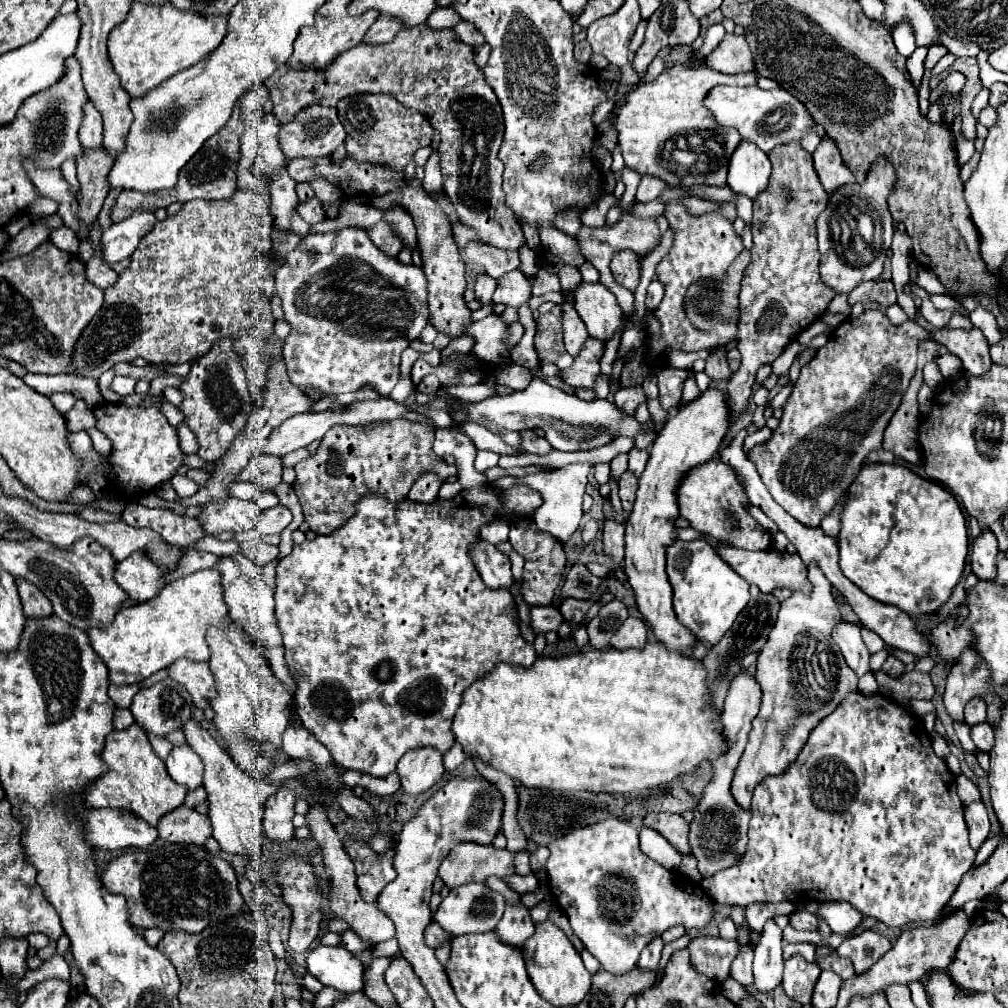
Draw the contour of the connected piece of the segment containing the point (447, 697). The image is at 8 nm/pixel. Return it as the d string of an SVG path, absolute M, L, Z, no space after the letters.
M475 488L461 492L457 500L443 502L437 500L433 504L413 504L411 500L403 500L401 504L391 504L383 496L367 496L357 504L357 514L341 526L337 532L329 536L317 536L311 542L303 542L301 546L293 546L291 554L279 560L277 572L275 572L275 618L277 626L283 634L285 644L285 658L289 664L289 670L293 672L293 678L297 680L295 690L295 702L297 702L297 714L303 722L303 726L331 752L333 760L341 764L347 770L359 770L367 772L371 776L385 776L395 770L397 762L407 750L431 746L439 752L447 752L453 742L453 716L461 704L463 692L489 674L497 664L517 664L529 668L535 662L535 648L533 644L527 644L521 638L519 626L515 622L515 600L509 590L491 592L485 588L485 582L481 580L479 572L473 568L473 562L469 560L469 544L479 540L479 528L483 524L495 522L495 520L509 520L501 512L501 496L493 488Z

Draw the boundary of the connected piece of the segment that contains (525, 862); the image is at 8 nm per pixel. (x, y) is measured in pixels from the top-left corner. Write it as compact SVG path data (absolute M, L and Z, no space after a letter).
M524 849L517 852L514 860L514 867L516 874L527 875L532 873L529 861L530 854L531 852L529 849Z

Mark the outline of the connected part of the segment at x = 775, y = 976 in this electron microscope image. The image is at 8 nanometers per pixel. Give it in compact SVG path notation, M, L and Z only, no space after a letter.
M769 920L763 928L763 936L755 946L753 960L755 988L759 992L775 990L783 978L783 930Z

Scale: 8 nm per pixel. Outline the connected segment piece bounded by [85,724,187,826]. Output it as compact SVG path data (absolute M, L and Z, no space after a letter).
M131 724L127 730L121 732L113 730L107 736L101 758L109 766L109 772L103 774L99 780L95 780L93 786L89 788L85 796L87 808L129 810L149 820L149 824L157 826L157 820L161 820L171 810L183 806L187 788L181 788L177 782L171 780L171 776L165 770L165 762L153 752L147 734L141 726Z

